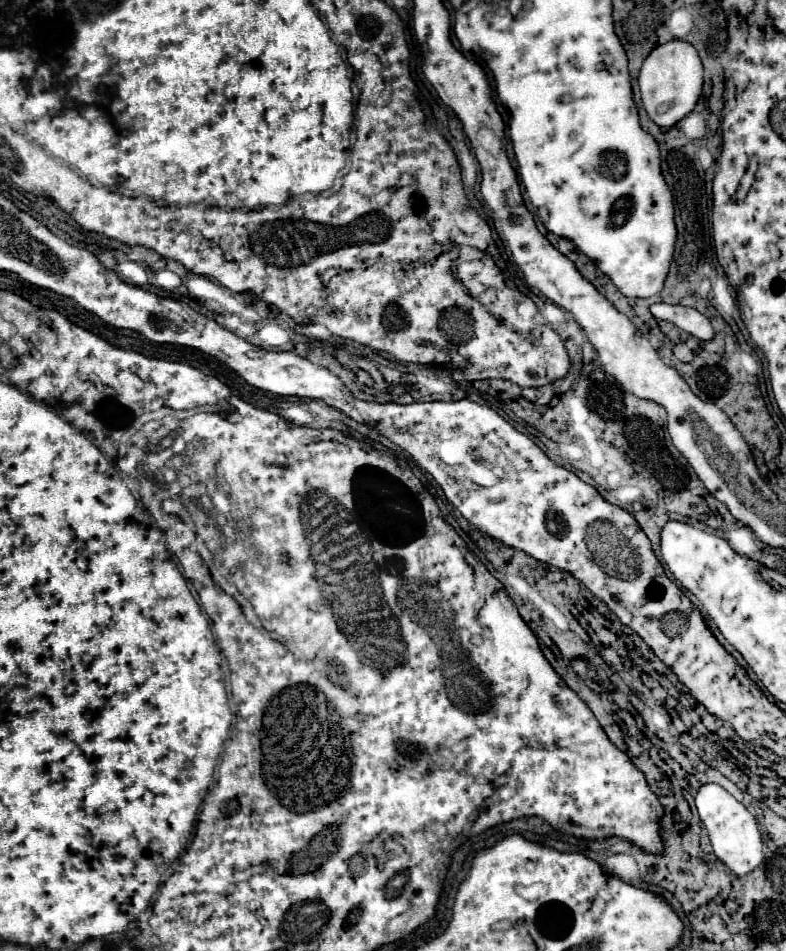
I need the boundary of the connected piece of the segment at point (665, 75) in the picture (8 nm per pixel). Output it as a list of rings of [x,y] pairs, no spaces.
[[[671,40],[667,44],[657,46],[641,66],[639,72],[639,88],[645,110],[649,118],[661,128],[669,128],[677,124],[685,114],[689,114],[695,102],[701,96],[703,86],[703,66],[697,50],[687,40]]]

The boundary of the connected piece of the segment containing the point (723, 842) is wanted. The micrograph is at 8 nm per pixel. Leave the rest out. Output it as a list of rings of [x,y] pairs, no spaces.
[[[703,784],[695,796],[695,805],[697,810],[700,811],[700,818],[710,818],[709,824],[705,824],[707,834],[709,834],[713,846],[715,846],[717,858],[729,870],[733,870],[737,876],[745,876],[765,862],[765,846],[761,834],[759,834],[759,828],[757,828],[757,820],[723,786]]]

